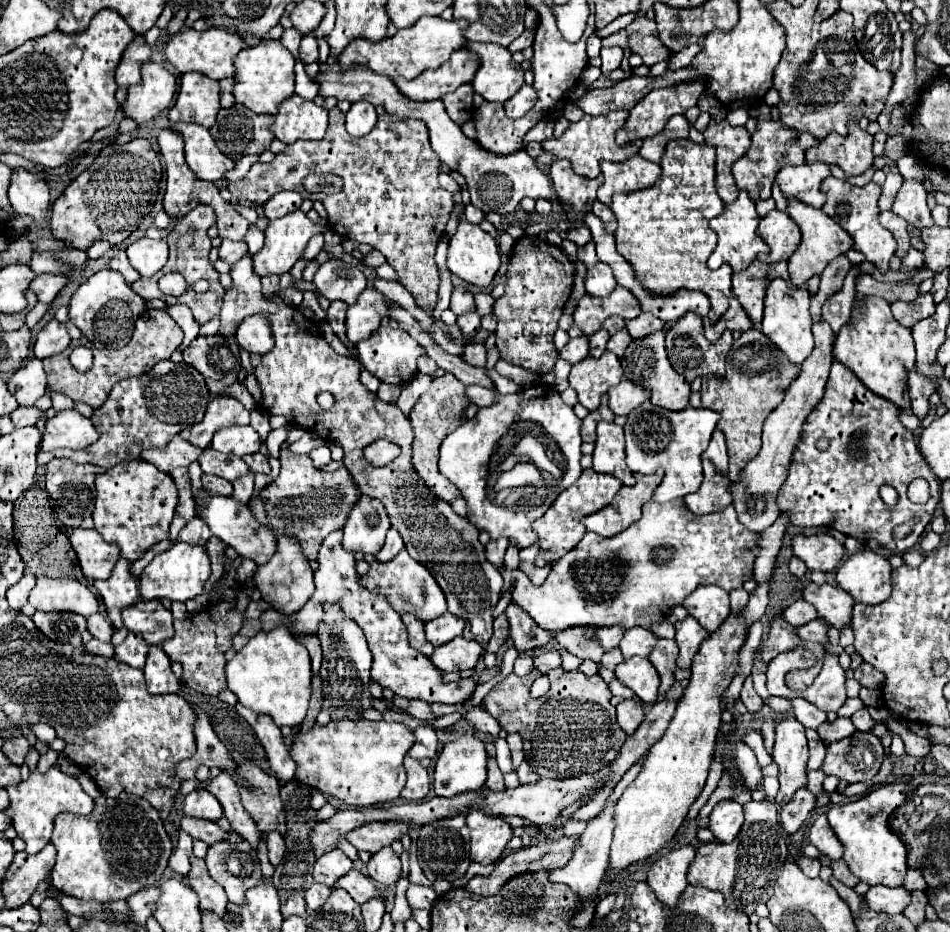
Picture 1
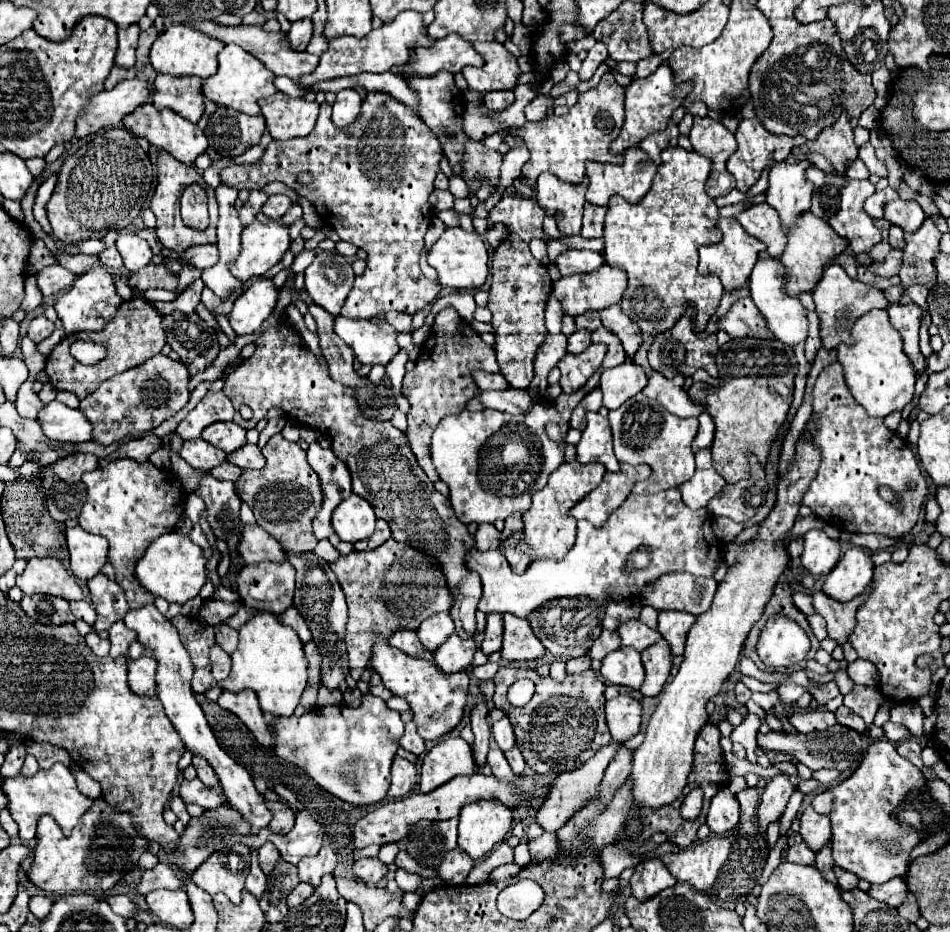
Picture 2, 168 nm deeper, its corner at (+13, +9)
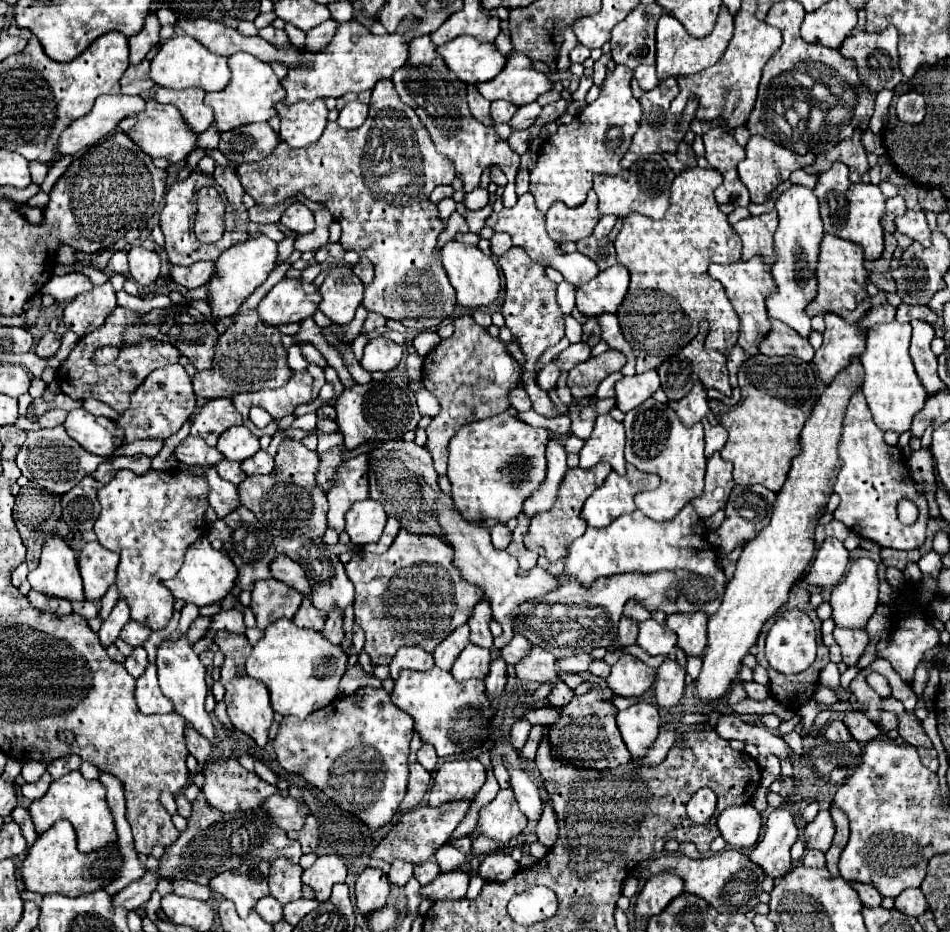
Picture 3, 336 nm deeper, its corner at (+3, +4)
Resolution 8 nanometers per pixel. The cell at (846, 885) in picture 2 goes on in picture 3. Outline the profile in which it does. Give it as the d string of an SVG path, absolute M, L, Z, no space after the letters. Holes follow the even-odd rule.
M851 881L851 887L859 893L863 905L867 905L867 907L879 907L879 905L881 905L881 899L883 899L883 897L879 895L879 891L877 891L873 885Z

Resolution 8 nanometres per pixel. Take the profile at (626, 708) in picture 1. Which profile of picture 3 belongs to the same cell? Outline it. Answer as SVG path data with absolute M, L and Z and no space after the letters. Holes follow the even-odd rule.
M643 701L617 713L617 727L633 757L645 755L647 747L651 747L659 735L659 723L657 707Z

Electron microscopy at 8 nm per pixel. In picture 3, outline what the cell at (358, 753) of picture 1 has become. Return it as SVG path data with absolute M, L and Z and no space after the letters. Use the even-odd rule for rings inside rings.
M361 687L353 695L337 697L331 705L307 715L303 721L283 717L273 747L283 769L299 773L339 807L377 829L391 821L403 801L411 737L413 717L399 711L385 689Z

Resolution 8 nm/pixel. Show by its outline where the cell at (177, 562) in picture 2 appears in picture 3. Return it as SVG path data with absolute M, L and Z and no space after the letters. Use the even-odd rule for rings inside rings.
M201 537L199 541L189 545L179 573L175 577L163 581L163 585L173 593L175 599L181 599L185 603L195 603L197 607L203 607L203 605L221 601L233 589L235 579L237 579L237 569L233 565L233 561L227 555L223 555L221 551L215 551L209 545L207 537Z

